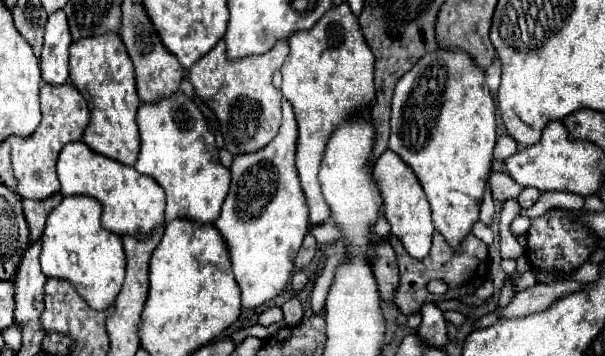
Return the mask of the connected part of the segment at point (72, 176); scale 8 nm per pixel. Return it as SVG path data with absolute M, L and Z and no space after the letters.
M83 140L65 144L57 160L57 176L61 182L63 196L83 194L97 198L103 204L105 228L111 232L145 236L153 228L163 224L163 212L165 212L163 188L153 178L139 174L133 166L125 166L117 160L93 152Z

